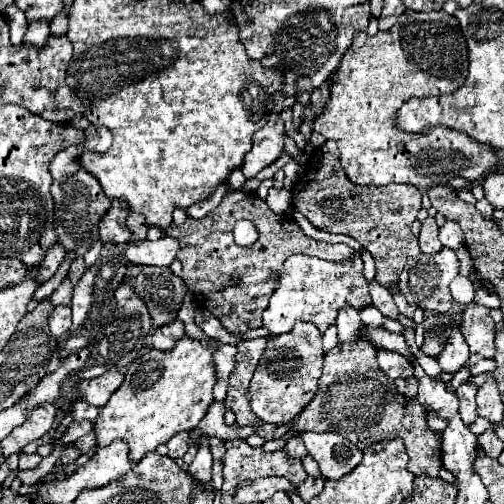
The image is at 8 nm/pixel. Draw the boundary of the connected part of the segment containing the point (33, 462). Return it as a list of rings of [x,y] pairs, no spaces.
[[[20,453],[19,457],[18,467],[21,470],[34,469],[34,467],[38,467],[38,463],[42,461],[42,457],[40,457],[38,453],[32,453],[32,455],[28,455],[28,453]]]

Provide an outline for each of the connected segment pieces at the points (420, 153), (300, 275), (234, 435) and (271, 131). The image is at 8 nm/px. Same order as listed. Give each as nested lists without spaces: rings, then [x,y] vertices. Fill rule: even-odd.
[[[406,9],[406,11],[398,17],[398,21],[396,21],[388,31],[378,31],[374,37],[366,35],[364,31],[360,31],[360,33],[354,35],[354,41],[352,41],[350,49],[344,53],[344,57],[342,57],[338,69],[336,69],[334,73],[330,73],[330,77],[328,77],[328,79],[330,79],[330,99],[328,99],[328,103],[326,103],[326,107],[324,107],[324,111],[322,111],[322,115],[316,117],[312,129],[314,129],[316,133],[324,135],[324,137],[330,139],[330,141],[336,141],[336,145],[338,145],[338,149],[340,149],[340,163],[342,163],[342,167],[344,167],[344,171],[346,171],[346,175],[348,175],[348,179],[350,179],[352,183],[358,183],[358,185],[370,185],[370,183],[372,183],[372,185],[410,183],[410,185],[414,185],[414,187],[418,187],[418,189],[420,189],[420,187],[428,189],[428,187],[434,187],[434,185],[448,185],[454,177],[466,177],[470,183],[474,183],[474,181],[478,181],[480,177],[484,177],[484,175],[488,173],[488,169],[492,169],[492,167],[498,163],[498,157],[496,157],[496,151],[494,151],[494,149],[490,149],[490,147],[486,147],[486,145],[480,145],[480,143],[476,143],[474,139],[470,141],[470,137],[466,137],[464,133],[446,129],[444,126],[438,126],[436,129],[432,129],[432,137],[422,137],[420,133],[404,133],[404,131],[396,129],[396,123],[394,123],[396,111],[400,109],[400,105],[402,105],[404,101],[408,101],[410,97],[432,97],[432,95],[454,93],[454,91],[464,83],[466,71],[468,71],[468,49],[466,49],[466,41],[464,41],[464,37],[462,37],[462,31],[460,31],[460,27],[458,27],[458,21],[456,21],[452,15],[444,13],[444,11],[422,13],[422,11],[410,11],[410,9]]]
[[[359,253],[342,263],[330,263],[312,257],[290,257],[278,279],[278,287],[270,297],[270,305],[264,311],[262,323],[270,335],[284,335],[296,325],[296,321],[310,321],[322,333],[330,323],[336,321],[336,313],[342,305],[352,305],[356,309],[370,305],[368,281],[364,279],[363,261]]]
[[[214,401],[206,413],[206,417],[200,421],[200,425],[192,431],[192,439],[206,431],[210,437],[220,439],[246,439],[248,435],[254,435],[252,427],[228,427],[224,425],[224,414],[226,407],[223,403]]]
[[[278,113],[268,114],[268,123],[258,129],[252,137],[252,149],[246,153],[244,163],[242,163],[242,173],[246,179],[256,177],[264,167],[274,163],[274,159],[282,153],[284,149],[284,123],[278,117]]]

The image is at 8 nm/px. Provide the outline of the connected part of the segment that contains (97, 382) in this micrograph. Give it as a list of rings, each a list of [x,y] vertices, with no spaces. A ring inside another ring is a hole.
[[[106,371],[100,377],[78,381],[76,387],[80,393],[80,401],[84,401],[88,405],[104,407],[106,401],[110,399],[110,395],[122,385],[122,379],[124,379],[124,375],[120,371]]]

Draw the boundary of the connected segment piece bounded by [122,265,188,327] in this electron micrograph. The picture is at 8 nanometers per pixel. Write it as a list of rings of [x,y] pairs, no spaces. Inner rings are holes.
[[[128,265],[122,283],[132,285],[134,291],[142,297],[156,327],[176,319],[188,291],[184,279],[174,275],[170,267]]]

